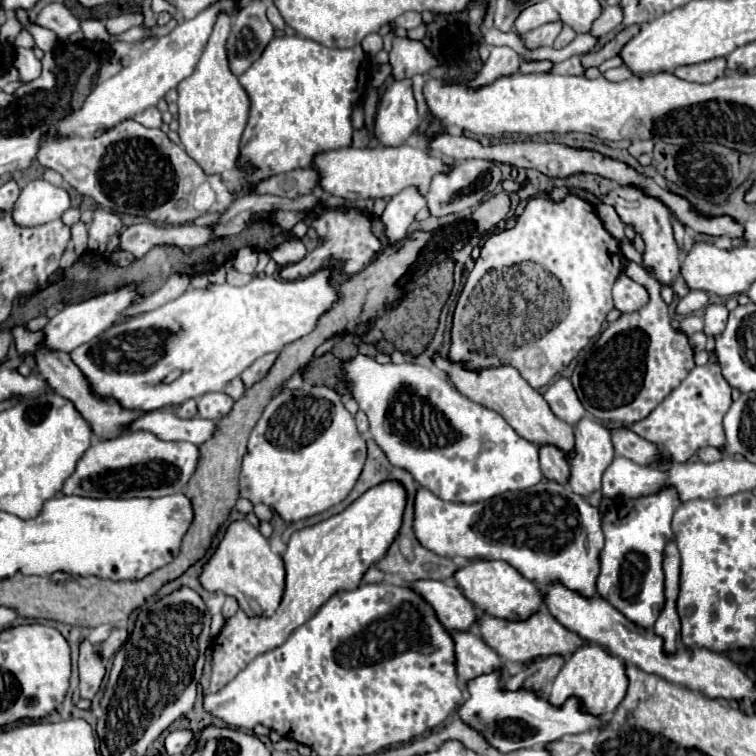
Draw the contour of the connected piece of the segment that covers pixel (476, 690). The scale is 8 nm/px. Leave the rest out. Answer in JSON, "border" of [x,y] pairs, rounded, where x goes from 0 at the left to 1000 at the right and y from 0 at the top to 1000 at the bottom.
{"border":[[[661,890],[635,893],[627,901],[619,903],[622,925],[608,933],[606,946],[614,956],[624,959],[635,970],[646,975],[646,980],[664,996],[675,996],[693,988],[714,988],[728,980],[743,978],[749,970],[770,970],[783,962],[794,962],[796,951],[783,948],[778,943],[767,940],[767,927],[762,922],[754,922],[746,935],[730,935],[725,925],[714,914],[661,914],[659,911]]]}

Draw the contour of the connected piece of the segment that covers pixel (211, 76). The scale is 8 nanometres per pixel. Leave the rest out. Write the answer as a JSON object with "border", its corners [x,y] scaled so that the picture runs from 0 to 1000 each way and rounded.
{"border":[[[294,17],[283,33],[278,54],[259,86],[259,94],[235,112],[235,179],[243,200],[267,221],[272,231],[315,224],[317,181],[325,168],[331,131],[315,102],[302,91],[299,52],[307,25]]]}

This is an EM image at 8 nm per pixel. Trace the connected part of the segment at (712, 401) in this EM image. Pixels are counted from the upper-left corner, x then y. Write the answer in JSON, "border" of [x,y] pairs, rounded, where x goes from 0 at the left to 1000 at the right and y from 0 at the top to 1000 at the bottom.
{"border":[[[934,480],[929,485],[918,485],[902,507],[870,536],[860,544],[849,557],[833,560],[831,565],[847,575],[849,581],[870,589],[884,597],[894,612],[910,610],[929,591],[952,591],[958,586],[955,552],[968,536],[968,512],[958,504],[950,480]]]}

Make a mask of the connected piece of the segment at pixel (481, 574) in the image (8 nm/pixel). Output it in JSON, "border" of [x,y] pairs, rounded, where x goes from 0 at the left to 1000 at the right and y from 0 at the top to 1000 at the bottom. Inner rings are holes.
{"border":[[[627,742],[622,750],[608,753],[603,761],[606,774],[611,776],[614,787],[640,811],[672,819],[672,821],[696,821],[701,813],[712,811],[714,800],[720,798],[720,784],[709,776],[709,771],[690,763],[677,747],[667,742]]]}

